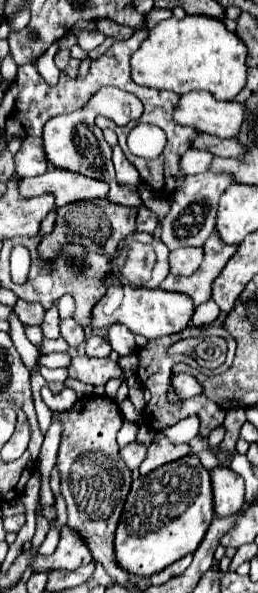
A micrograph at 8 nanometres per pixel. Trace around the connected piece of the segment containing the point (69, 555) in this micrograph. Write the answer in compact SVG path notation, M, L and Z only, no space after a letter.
M67 525L61 529L61 541L53 555L39 555L35 553L29 561L29 567L33 573L63 569L63 571L75 571L77 567L83 567L91 563L91 553L75 533L69 533Z

